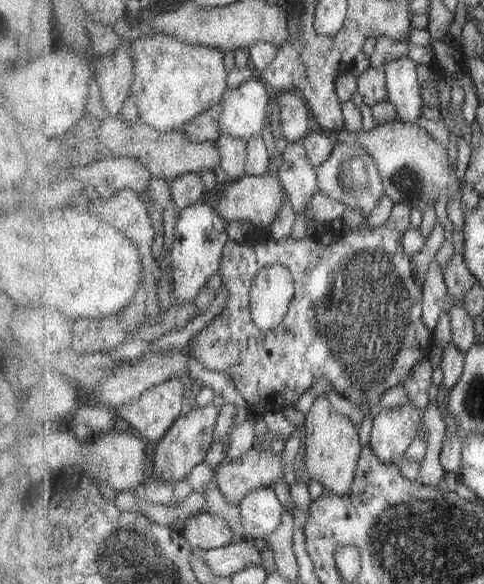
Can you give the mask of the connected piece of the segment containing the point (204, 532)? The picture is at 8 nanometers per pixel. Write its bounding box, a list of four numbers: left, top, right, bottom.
[182,514,235,552]

